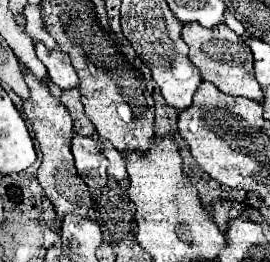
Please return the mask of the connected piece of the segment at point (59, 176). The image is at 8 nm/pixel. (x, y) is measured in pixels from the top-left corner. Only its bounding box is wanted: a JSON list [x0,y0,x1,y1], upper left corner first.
[24,72,92,218]

